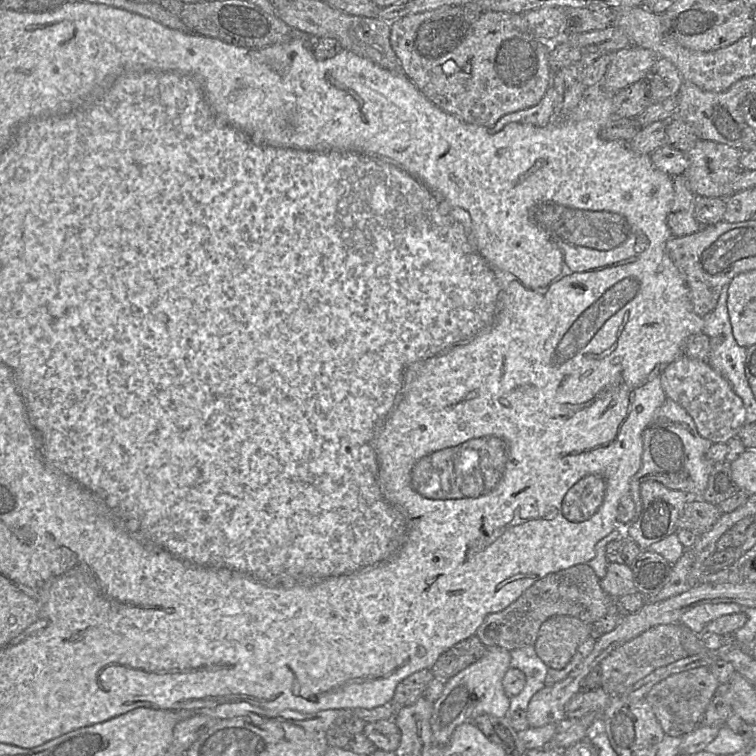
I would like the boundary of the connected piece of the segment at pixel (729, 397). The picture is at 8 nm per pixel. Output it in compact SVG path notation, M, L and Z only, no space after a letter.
M681 356L664 369L661 386L666 399L685 409L693 419L698 433L712 444L727 443L736 437L745 424L746 411L741 398L733 391L730 383L705 361Z

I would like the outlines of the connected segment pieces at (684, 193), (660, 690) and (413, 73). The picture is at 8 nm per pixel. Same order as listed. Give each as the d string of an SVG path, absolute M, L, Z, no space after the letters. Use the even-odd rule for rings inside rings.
M685 175L673 177L674 200L667 217L672 237L682 237L697 232L702 225L695 217L697 196L689 187Z
M698 667L671 675L660 681L652 687L645 698L651 705L664 733L683 738L700 725L703 714L719 685L719 681L709 667Z
M477 3L445 5L435 10L404 16L390 23L390 44L398 57L402 73L435 106L467 122L484 127L493 127L506 114L528 109L538 104L551 85L552 71L549 66L551 43L536 38L530 31L524 14L494 12L481 9Z

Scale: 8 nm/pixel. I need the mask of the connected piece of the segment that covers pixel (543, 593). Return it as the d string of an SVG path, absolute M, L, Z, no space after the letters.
M578 564L551 573L536 581L505 609L488 614L475 636L487 647L508 651L534 645L541 625L551 617L566 615L592 624L614 609L614 598L601 587L601 580L587 564Z

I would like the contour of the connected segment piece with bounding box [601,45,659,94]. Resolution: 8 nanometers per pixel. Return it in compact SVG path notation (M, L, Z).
M634 45L613 52L601 86L606 92L615 94L645 79L658 59L659 55L653 51Z

